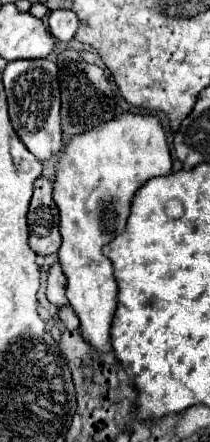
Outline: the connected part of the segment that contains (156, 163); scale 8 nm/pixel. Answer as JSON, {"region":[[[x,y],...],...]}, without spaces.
{"region":[[[124,112],[114,116],[110,122],[104,122],[84,134],[70,136],[66,140],[60,162],[56,164],[56,178],[52,182],[52,200],[60,210],[60,236],[62,246],[58,250],[62,270],[68,278],[66,296],[76,316],[80,318],[80,330],[84,340],[96,348],[100,354],[110,352],[110,322],[116,310],[116,280],[112,272],[112,262],[104,258],[102,246],[108,244],[116,234],[120,234],[130,216],[132,196],[142,188],[142,184],[154,176],[166,176],[172,172],[170,148],[166,142],[166,132],[158,116],[132,114]]]}

